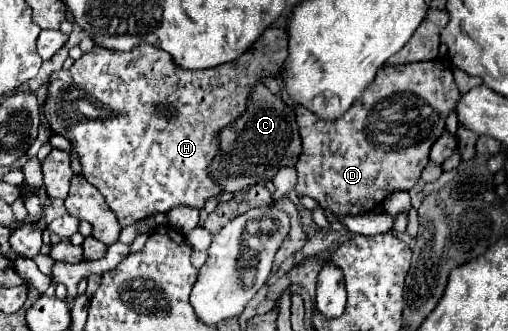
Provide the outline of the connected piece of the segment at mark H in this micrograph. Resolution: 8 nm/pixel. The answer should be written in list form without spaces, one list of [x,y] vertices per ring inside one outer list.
[[[284,27],[266,29],[250,53],[244,53],[238,61],[204,71],[182,69],[174,65],[166,51],[148,43],[140,43],[130,51],[96,45],[90,53],[74,61],[70,69],[60,69],[52,75],[46,117],[52,131],[70,141],[72,151],[80,159],[84,177],[100,189],[110,209],[116,213],[120,227],[126,229],[158,213],[168,213],[178,205],[204,209],[208,199],[222,195],[222,187],[212,179],[208,169],[218,153],[220,131],[244,115],[250,91],[258,81],[280,75],[286,57],[288,31]]]

